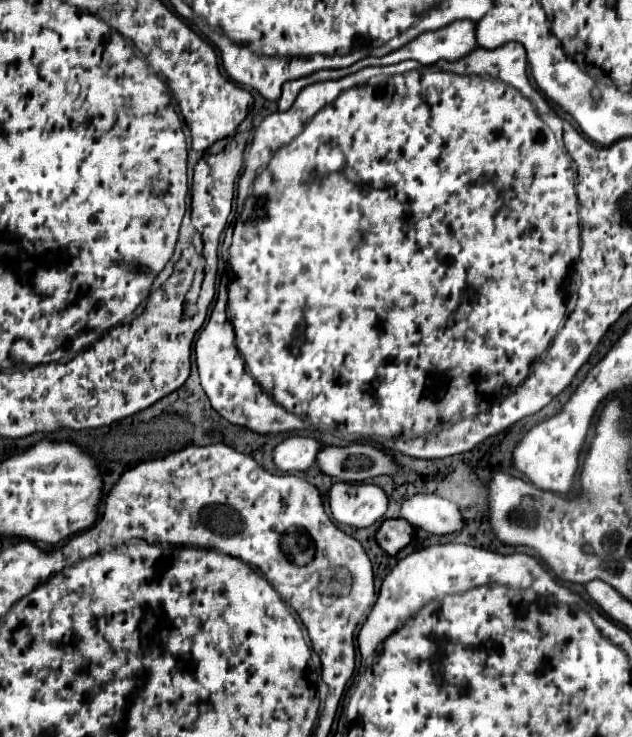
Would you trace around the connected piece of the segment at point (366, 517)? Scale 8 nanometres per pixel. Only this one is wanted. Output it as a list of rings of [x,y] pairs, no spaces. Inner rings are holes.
[[[336,482],[330,488],[330,510],[338,524],[368,528],[388,510],[388,496],[374,484]]]

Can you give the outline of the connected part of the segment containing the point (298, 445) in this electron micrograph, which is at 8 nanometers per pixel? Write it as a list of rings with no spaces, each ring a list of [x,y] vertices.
[[[292,436],[276,446],[274,450],[274,464],[282,472],[304,472],[316,464],[318,452],[324,444],[316,442],[314,438]]]

